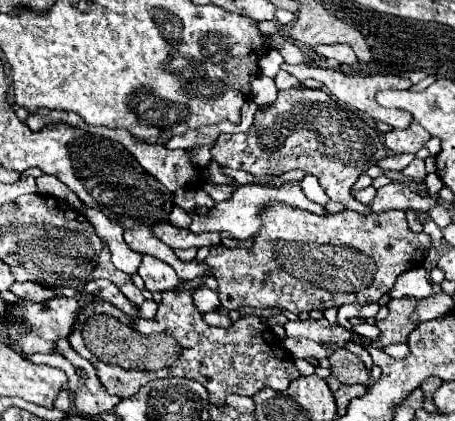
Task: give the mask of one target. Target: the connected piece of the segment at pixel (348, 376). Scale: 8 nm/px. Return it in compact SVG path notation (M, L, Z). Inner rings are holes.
M328 344L328 348L334 350L334 354L330 356L334 378L338 378L342 384L370 384L368 370L356 354L352 354L346 348L338 348L338 346L330 346L330 344Z

